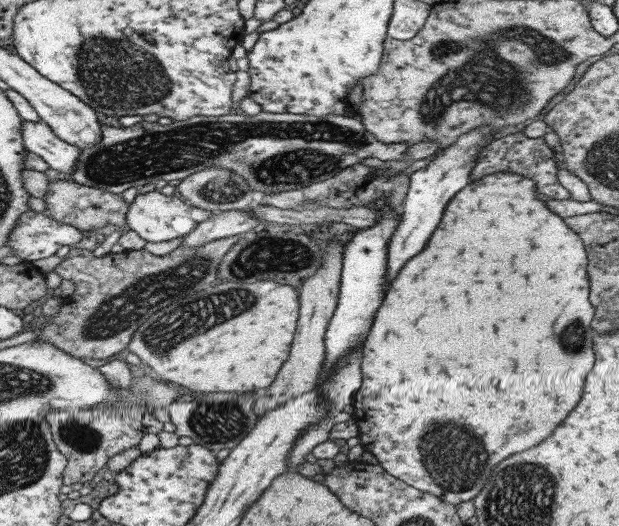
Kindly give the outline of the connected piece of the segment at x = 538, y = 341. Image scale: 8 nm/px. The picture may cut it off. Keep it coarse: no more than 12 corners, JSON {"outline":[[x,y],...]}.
{"outline":[[509,171],[384,294],[352,419],[451,505],[578,404],[583,242]]}

